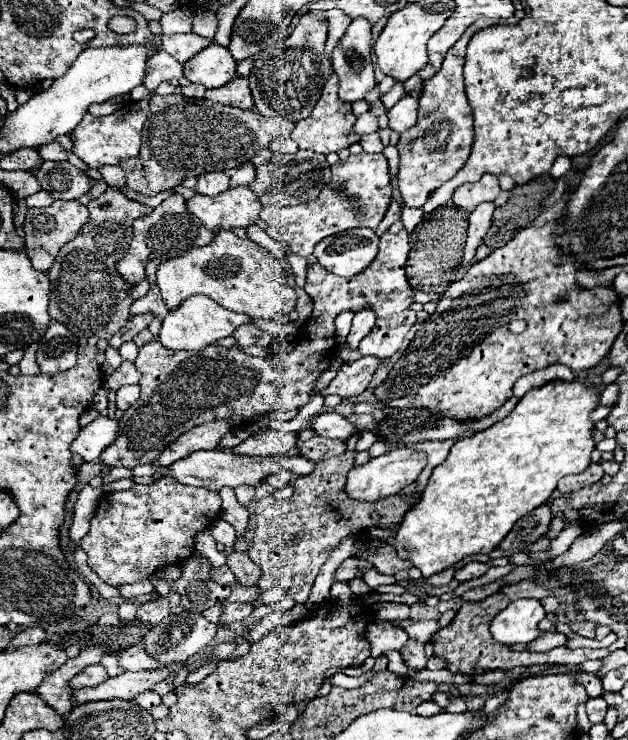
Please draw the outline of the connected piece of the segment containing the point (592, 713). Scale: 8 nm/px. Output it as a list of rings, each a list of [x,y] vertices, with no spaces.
[[[590,698],[586,702],[586,710],[588,710],[588,718],[590,722],[602,722],[604,716],[606,716],[606,710],[608,710],[608,704],[604,702],[604,698]]]

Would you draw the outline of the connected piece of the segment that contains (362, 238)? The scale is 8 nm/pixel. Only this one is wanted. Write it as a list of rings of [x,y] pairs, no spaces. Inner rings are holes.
[[[356,228],[352,232],[340,234],[340,236],[328,236],[320,244],[316,244],[316,248],[314,248],[316,260],[328,272],[332,272],[336,276],[344,276],[344,278],[352,278],[352,276],[364,272],[372,264],[376,254],[378,254],[378,236],[370,228]]]

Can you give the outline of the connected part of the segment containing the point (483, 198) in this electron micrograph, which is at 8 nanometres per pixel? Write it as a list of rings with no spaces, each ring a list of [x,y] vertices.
[[[484,174],[480,182],[462,184],[460,188],[456,188],[456,192],[452,194],[452,204],[462,208],[464,212],[472,212],[478,204],[496,200],[498,194],[500,194],[498,178],[492,174]]]

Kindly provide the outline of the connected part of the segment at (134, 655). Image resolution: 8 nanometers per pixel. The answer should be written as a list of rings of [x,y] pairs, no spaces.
[[[136,644],[136,646],[130,646],[122,652],[118,652],[118,664],[122,670],[132,670],[132,672],[138,672],[138,670],[156,670],[158,664],[156,660],[152,660],[146,652],[144,652],[144,646],[142,644]]]

